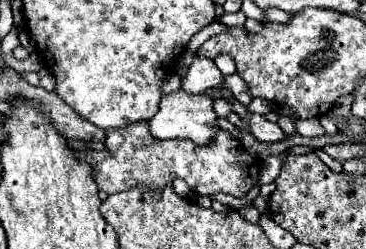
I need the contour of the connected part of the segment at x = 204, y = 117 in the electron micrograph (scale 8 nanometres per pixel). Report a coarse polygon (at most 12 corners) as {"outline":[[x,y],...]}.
{"outline":[[169,93],[149,121],[157,139],[207,145],[217,135],[213,99]]}

